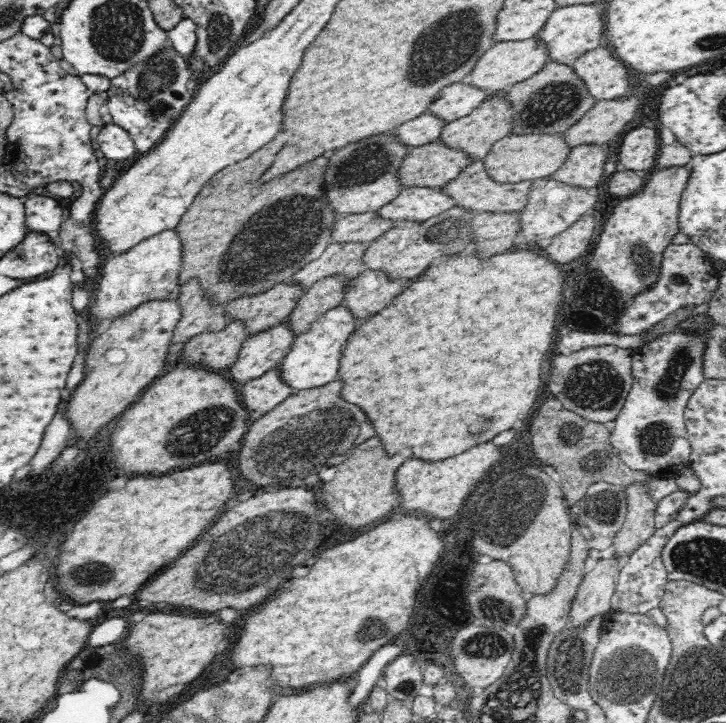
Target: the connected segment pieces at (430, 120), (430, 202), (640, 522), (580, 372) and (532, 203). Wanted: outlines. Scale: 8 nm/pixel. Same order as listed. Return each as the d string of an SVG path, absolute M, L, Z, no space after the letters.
M428 110L403 122L397 130L400 139L406 141L411 147L416 147L440 139L447 123L444 117Z
M410 185L379 209L380 215L396 220L423 221L456 206L454 197L444 186Z
M643 483L632 484L625 489L628 497L628 514L620 532L613 538L614 557L623 565L624 562L654 534L657 518L657 503L645 495Z
M596 346L576 354L558 356L548 382L548 390L557 396L564 408L579 413L596 424L614 423L634 384L632 364L636 351L617 346Z
M554 176L536 179L529 190L528 205L522 210L522 232L520 244L535 243L542 238L562 234L598 202L598 194L590 194L590 187L557 180Z

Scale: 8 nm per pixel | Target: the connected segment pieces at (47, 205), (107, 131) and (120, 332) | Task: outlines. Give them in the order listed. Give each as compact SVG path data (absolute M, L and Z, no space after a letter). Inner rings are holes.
M31 195L24 198L25 224L28 232L52 234L64 220L63 209L56 199L46 195Z
M111 123L102 128L96 142L96 149L100 149L104 157L110 160L129 160L137 153L130 135Z
M180 296L151 298L116 315L110 328L94 340L86 358L84 384L76 390L68 410L68 414L72 414L68 418L74 422L78 434L86 436L84 440L90 439L88 436L94 434L92 430L124 412L148 385L160 378L182 316Z

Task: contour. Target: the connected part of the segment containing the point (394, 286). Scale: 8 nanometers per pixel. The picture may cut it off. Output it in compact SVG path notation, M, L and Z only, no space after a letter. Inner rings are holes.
M366 270L364 274L354 278L351 288L346 292L344 304L350 306L356 316L366 320L366 314L384 310L396 296L404 292L404 282L410 280L392 277L381 270Z

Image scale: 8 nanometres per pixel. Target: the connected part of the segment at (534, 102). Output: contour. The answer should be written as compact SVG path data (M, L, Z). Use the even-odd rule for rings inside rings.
M550 60L534 76L508 88L508 96L516 106L515 127L512 132L562 132L574 126L593 106L597 98L592 95L584 77L576 73L573 65Z

